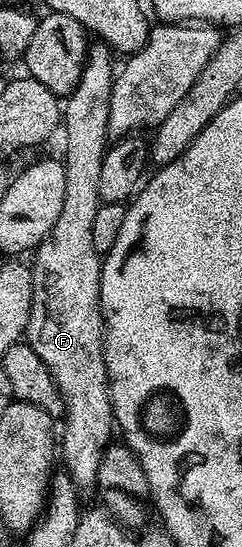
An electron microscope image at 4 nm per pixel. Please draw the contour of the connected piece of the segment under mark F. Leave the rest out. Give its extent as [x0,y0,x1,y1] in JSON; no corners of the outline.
[25,45,117,492]

